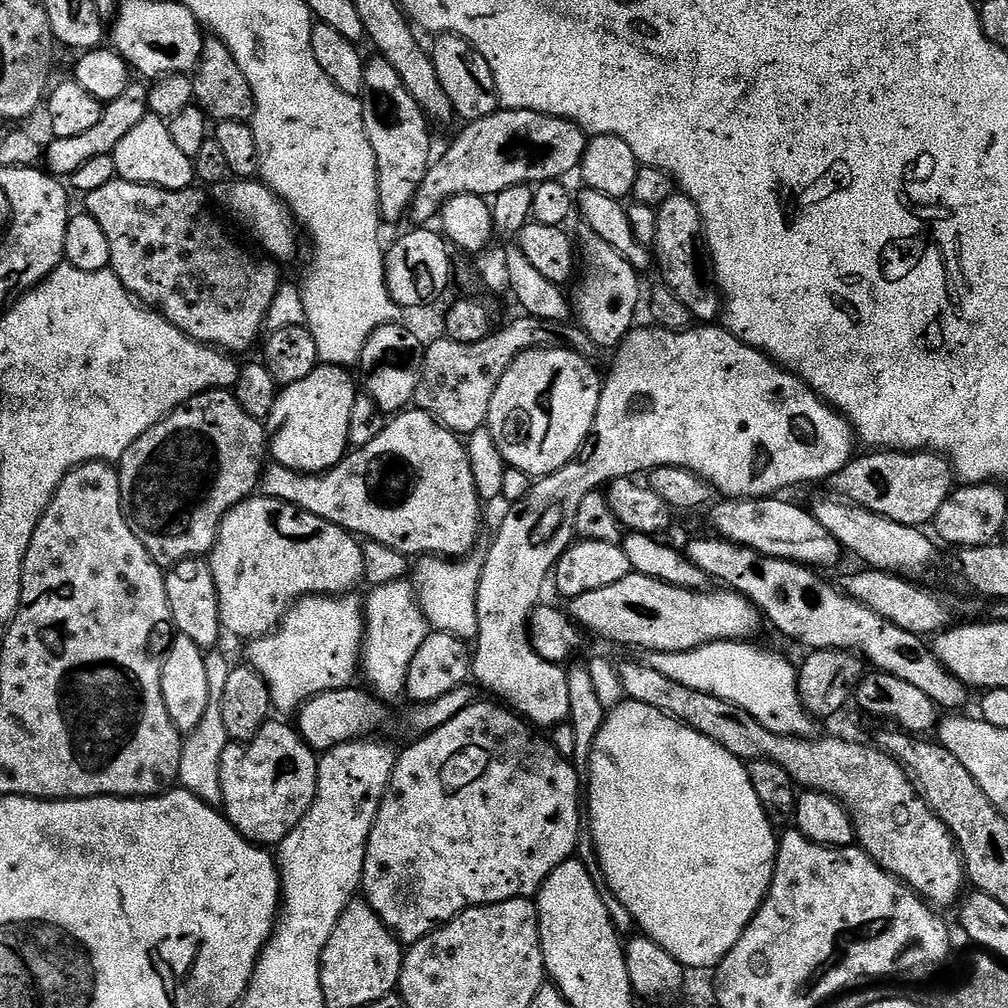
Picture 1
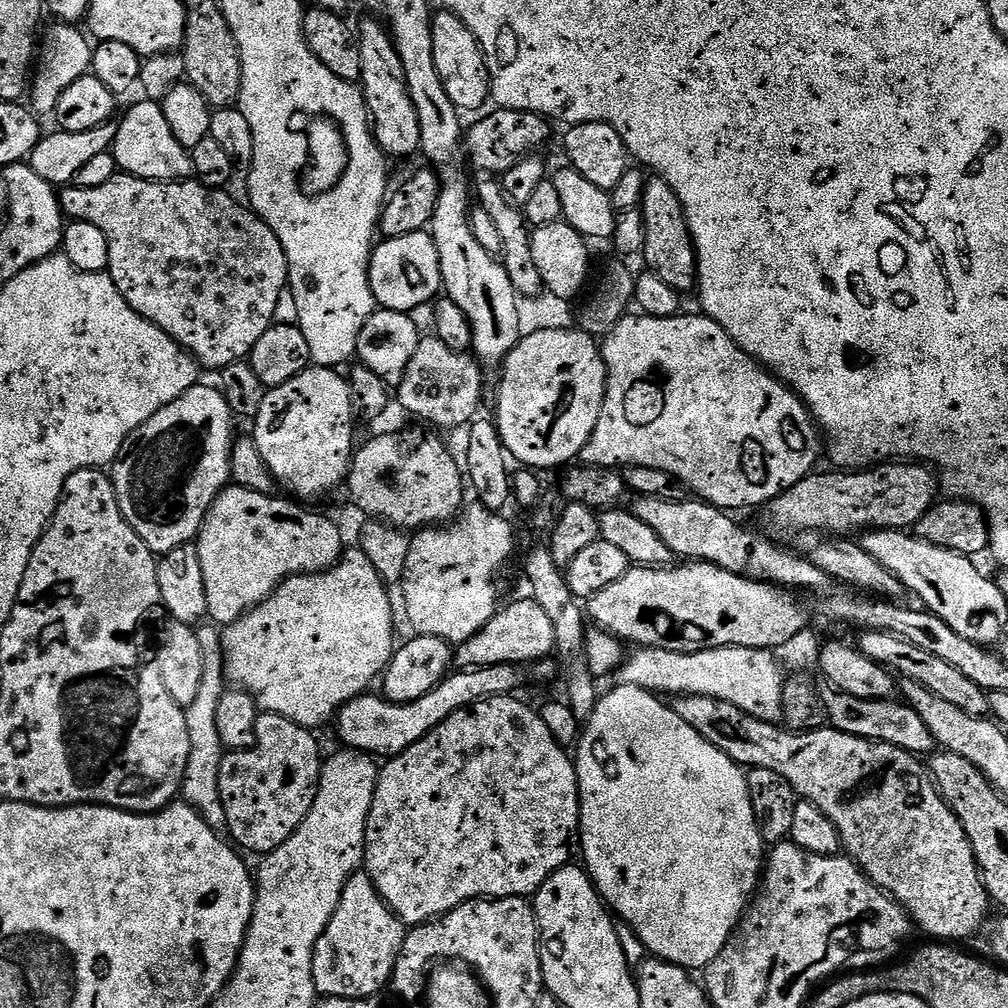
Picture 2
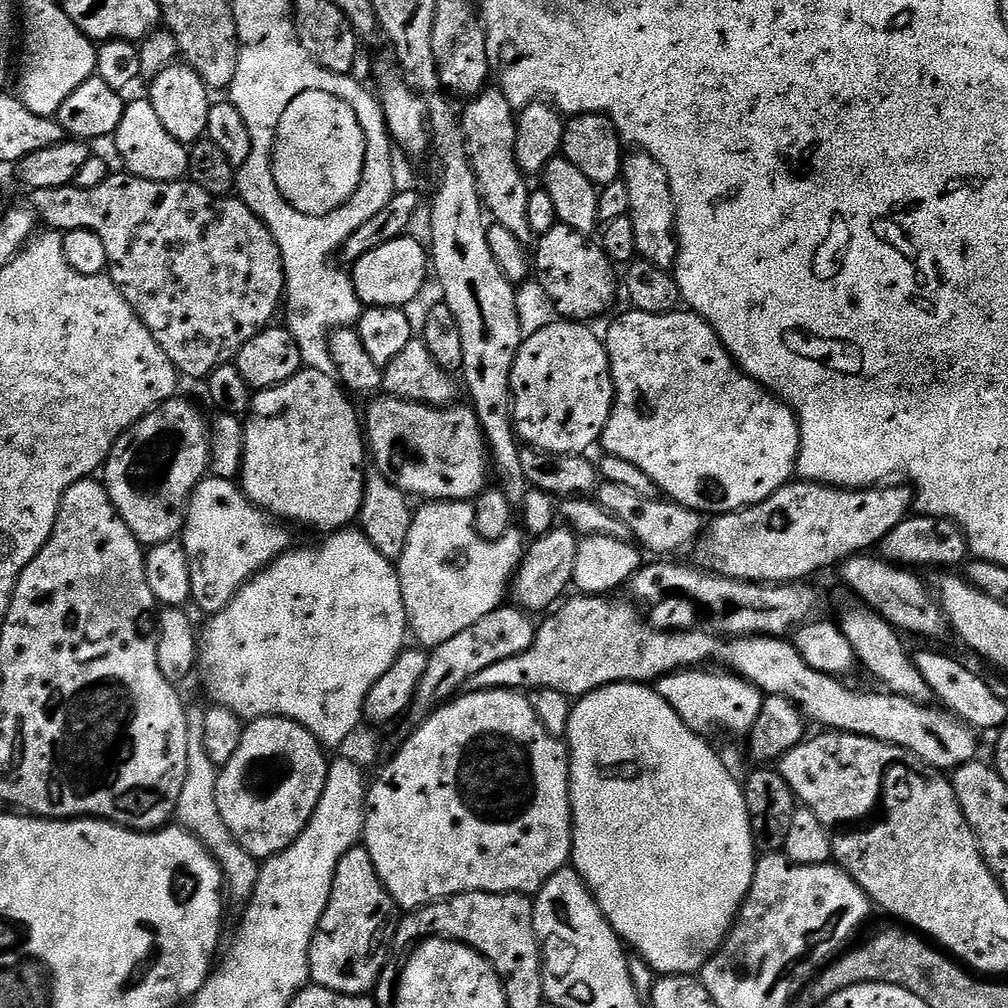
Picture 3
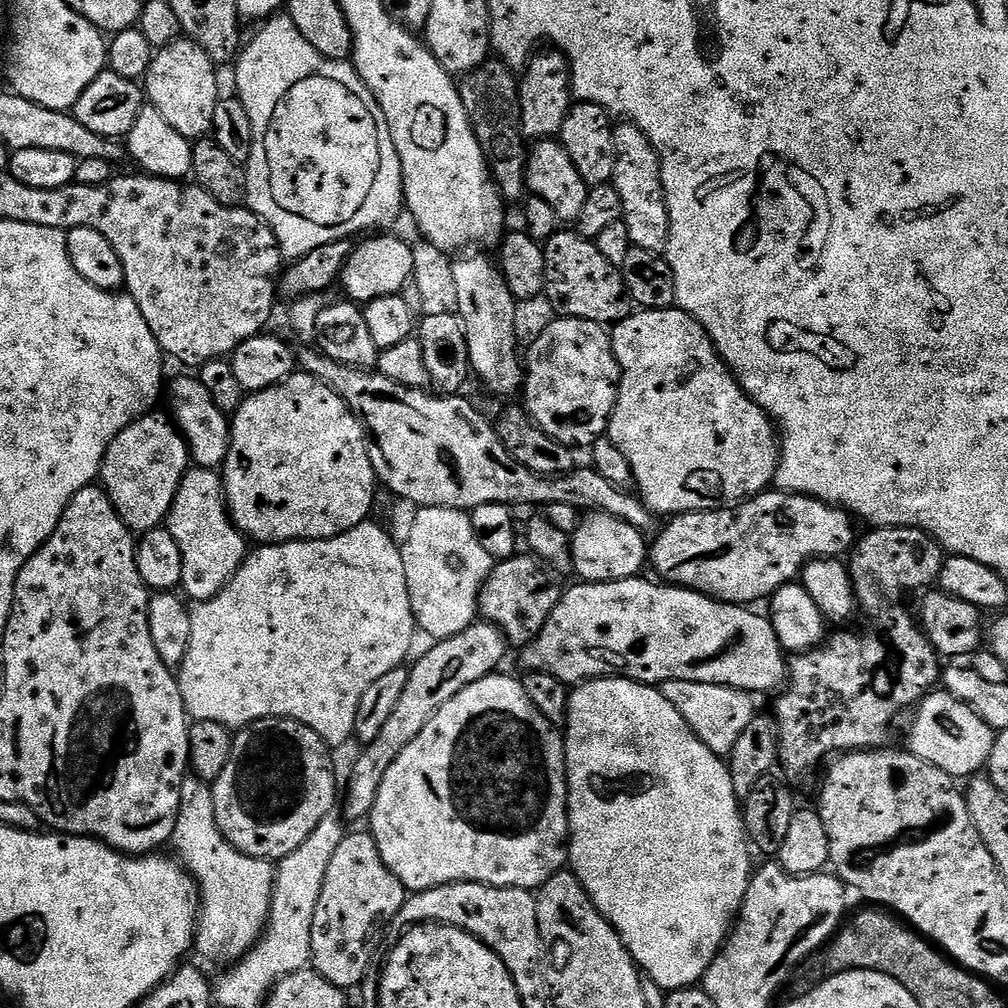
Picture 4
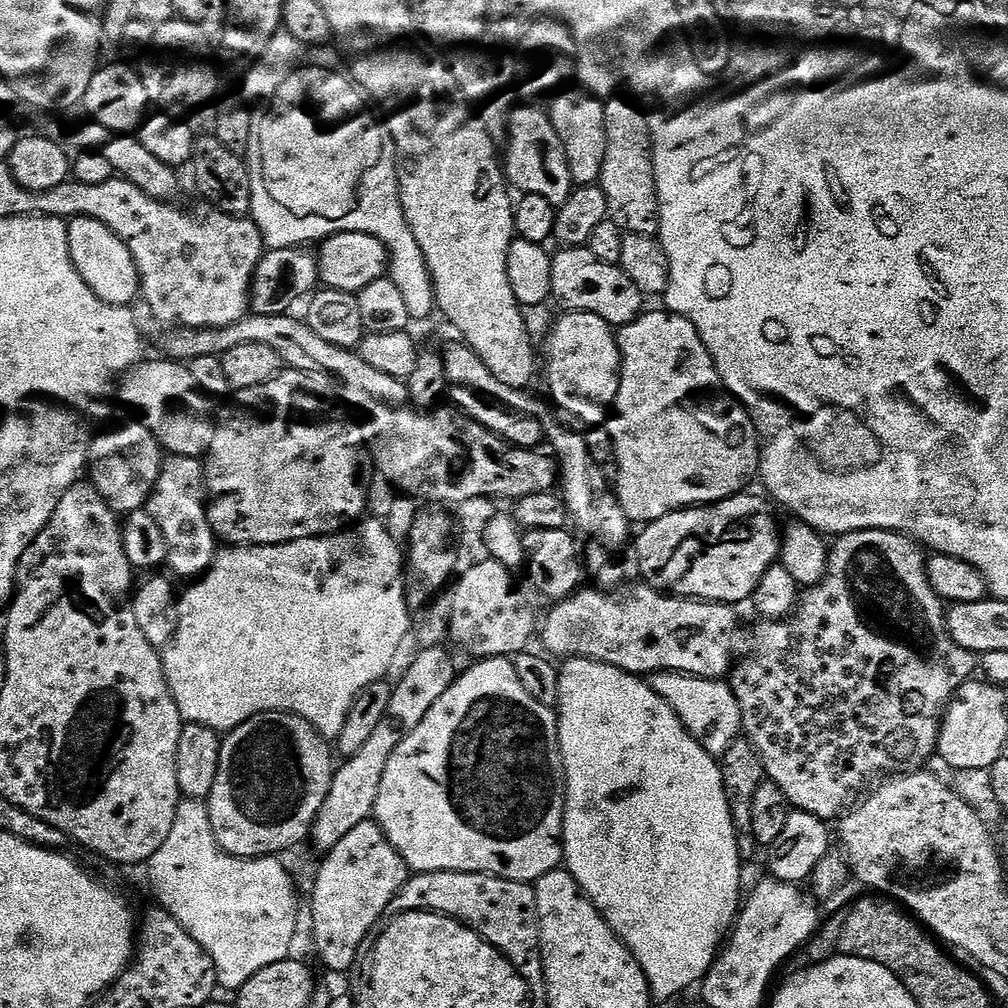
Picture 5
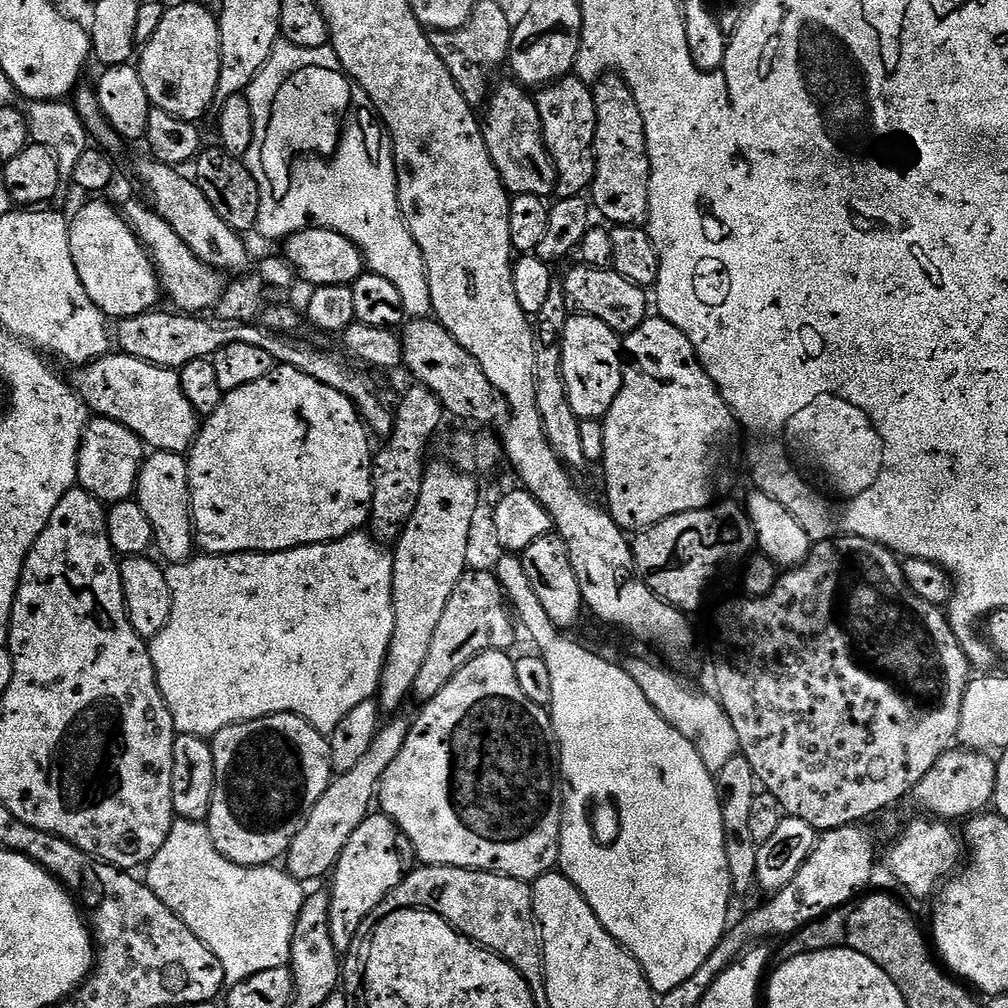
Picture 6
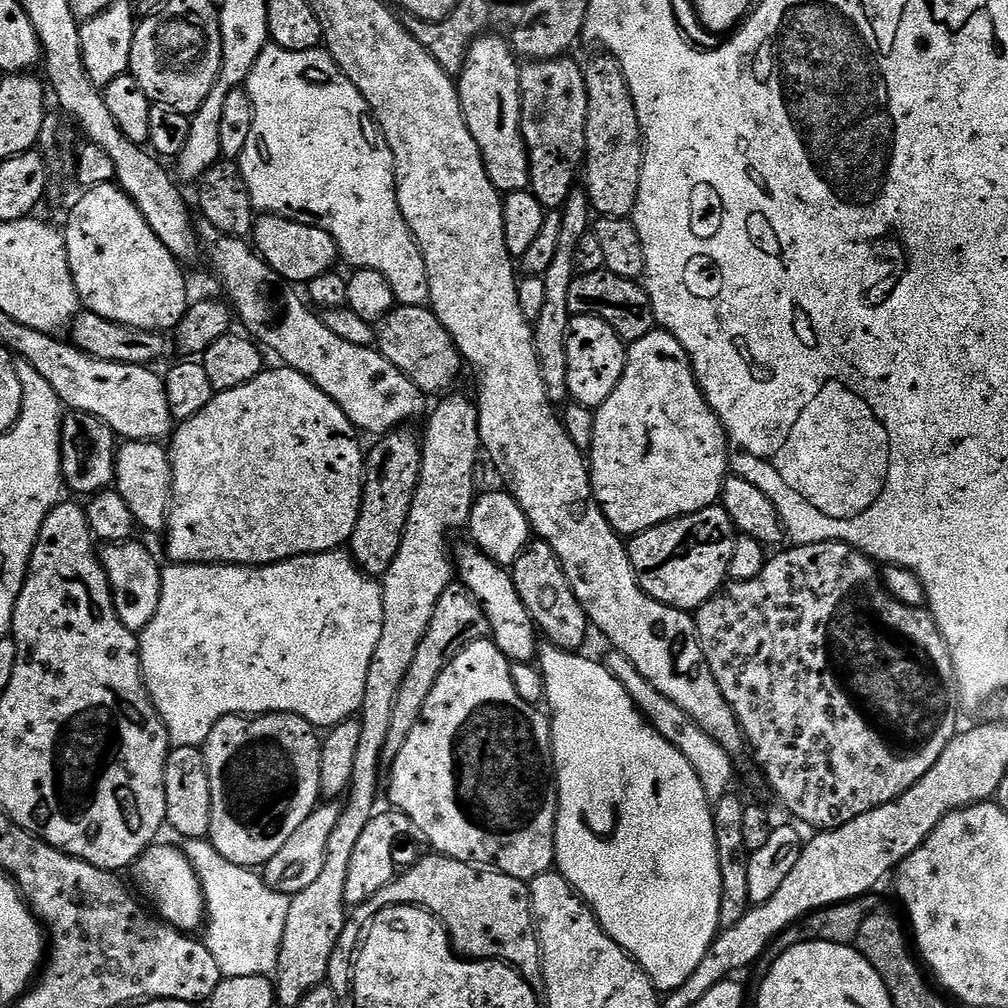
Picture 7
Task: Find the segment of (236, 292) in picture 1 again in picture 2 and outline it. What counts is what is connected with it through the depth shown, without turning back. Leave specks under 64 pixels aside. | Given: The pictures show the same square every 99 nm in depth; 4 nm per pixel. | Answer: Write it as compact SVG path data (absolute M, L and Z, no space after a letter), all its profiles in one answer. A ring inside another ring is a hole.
M118 174L110 182L102 182L102 186L64 186L58 192L60 209L69 221L90 222L90 226L98 226L106 234L106 246L110 246L106 271L122 298L138 315L174 338L204 370L247 361L258 338L272 327L278 298L288 288L286 250L282 250L278 234L230 193L207 188L195 178L161 182L127 174Z

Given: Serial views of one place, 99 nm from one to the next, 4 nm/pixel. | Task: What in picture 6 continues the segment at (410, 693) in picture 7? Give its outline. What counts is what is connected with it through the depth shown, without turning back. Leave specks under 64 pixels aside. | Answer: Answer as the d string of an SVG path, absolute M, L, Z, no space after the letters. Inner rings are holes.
M466 571L458 578L458 586L454 586L454 594L450 594L450 602L446 602L446 611L438 626L434 629L434 639L430 641L430 650L426 654L426 662L418 673L412 686L413 697L420 702L427 702L458 674L470 661L483 652L508 652L516 640L518 624L514 613L504 595L502 586L496 580L495 571Z

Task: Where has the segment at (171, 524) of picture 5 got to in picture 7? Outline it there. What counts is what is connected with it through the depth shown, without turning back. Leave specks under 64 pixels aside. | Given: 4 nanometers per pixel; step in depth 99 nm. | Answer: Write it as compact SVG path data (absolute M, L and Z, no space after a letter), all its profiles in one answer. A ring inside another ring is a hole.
M130 440L119 445L116 453L115 491L126 498L130 514L134 514L137 525L148 532L163 533L168 527L168 507L172 505L172 467L168 461L168 450L163 443L150 440Z

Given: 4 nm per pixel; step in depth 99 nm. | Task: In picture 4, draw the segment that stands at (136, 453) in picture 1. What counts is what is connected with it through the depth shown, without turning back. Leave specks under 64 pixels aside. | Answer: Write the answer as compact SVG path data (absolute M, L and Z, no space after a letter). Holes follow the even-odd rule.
M156 415L141 416L126 426L126 430L119 432L100 463L99 479L104 491L122 522L136 534L154 530L167 521L178 486L190 467L184 435L167 415Z

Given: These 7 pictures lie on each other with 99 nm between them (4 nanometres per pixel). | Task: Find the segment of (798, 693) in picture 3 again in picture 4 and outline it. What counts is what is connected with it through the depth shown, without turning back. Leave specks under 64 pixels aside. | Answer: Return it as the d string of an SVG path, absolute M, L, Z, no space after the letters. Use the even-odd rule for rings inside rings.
M631 576L625 580L615 580L614 582L602 582L601 584L590 584L587 582L576 582L572 589L565 591L561 595L558 606L546 618L546 626L538 633L530 643L523 645L520 660L529 672L545 672L554 674L563 684L569 686L579 686L586 680L599 680L601 678L619 678L621 680L633 680L639 684L650 684L659 686L666 682L702 682L703 684L713 684L714 686L726 686L736 688L740 692L757 694L756 692L772 692L785 683L788 675L788 664L786 663L786 652L782 649L775 633L772 621L767 615L759 616L752 612L751 607L739 604L726 604L723 600L718 600L710 596L705 596L702 592L696 592L692 588L677 588L671 584L657 582L655 579L644 580L640 576ZM933 690L916 705L914 715L916 717L908 728L907 751L938 766L938 770L953 778L975 777L987 765L997 733L974 709L966 706L966 702L954 698L949 692Z

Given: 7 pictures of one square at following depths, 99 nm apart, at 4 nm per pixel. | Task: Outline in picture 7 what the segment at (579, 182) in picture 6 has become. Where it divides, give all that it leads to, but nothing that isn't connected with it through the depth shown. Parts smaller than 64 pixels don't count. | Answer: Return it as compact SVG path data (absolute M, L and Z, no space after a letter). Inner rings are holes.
M557 54L551 58L530 60L520 70L520 133L528 147L530 190L546 210L563 208L566 198L581 175L584 163L588 95L584 68L576 65L570 57L568 54Z

